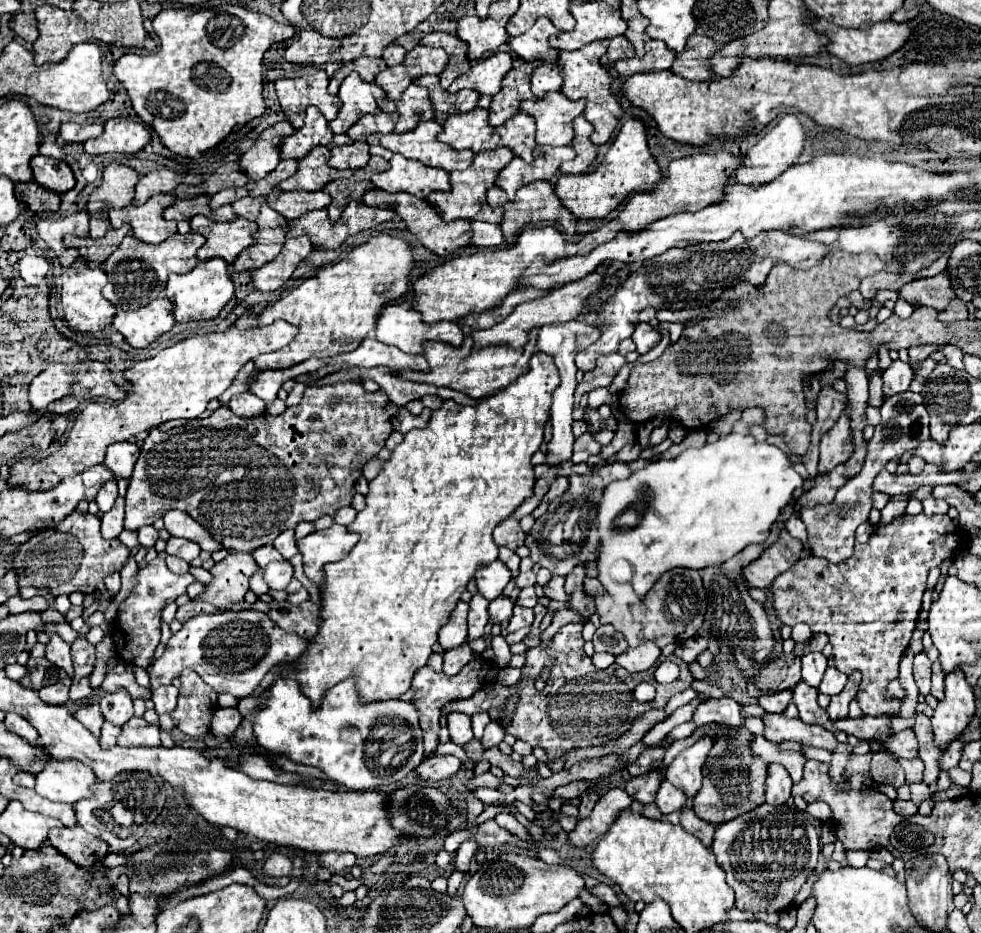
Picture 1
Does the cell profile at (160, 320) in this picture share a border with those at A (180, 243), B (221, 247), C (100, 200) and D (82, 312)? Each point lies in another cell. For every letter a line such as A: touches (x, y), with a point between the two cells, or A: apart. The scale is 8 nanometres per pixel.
A: touches (140, 306)
B: apart
C: apart
D: touches (112, 318)

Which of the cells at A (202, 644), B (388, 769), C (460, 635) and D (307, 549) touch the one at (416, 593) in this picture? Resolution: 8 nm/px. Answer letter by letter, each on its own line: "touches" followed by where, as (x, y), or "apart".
A: touches (302, 654)
B: touches (332, 687)
C: touches (448, 619)
D: touches (343, 557)

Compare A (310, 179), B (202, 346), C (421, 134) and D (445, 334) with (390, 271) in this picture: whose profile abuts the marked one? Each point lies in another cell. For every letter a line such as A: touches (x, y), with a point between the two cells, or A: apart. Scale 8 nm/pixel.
A: apart
B: touches (285, 345)
C: apart
D: touches (377, 319)

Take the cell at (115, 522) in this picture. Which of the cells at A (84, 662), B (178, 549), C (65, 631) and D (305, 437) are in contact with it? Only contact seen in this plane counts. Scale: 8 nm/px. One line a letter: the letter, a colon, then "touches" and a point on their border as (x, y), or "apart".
A: apart
B: apart
C: apart
D: touches (124, 512)

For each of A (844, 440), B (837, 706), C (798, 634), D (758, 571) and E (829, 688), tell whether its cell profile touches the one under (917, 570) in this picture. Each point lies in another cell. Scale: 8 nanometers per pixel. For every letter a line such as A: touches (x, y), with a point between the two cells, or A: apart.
A: apart
B: touches (860, 680)
C: touches (804, 623)
D: touches (784, 572)
E: touches (840, 670)

